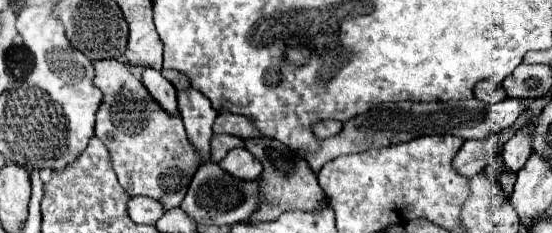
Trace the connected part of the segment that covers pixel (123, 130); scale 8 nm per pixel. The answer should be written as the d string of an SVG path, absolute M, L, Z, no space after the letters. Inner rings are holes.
M103 59L103 61L95 61L93 67L95 67L93 83L103 91L103 103L101 109L97 111L95 135L107 145L121 187L131 197L145 195L157 199L159 203L163 203L165 211L179 207L197 167L201 165L197 151L187 141L183 121L179 117L161 111L161 107L153 101L145 85L129 71L125 63L117 59L109 59L109 61ZM113 117L117 117L117 121L113 121ZM155 123L161 139L159 141L161 151L155 149ZM155 157L157 157L157 165L155 165Z

